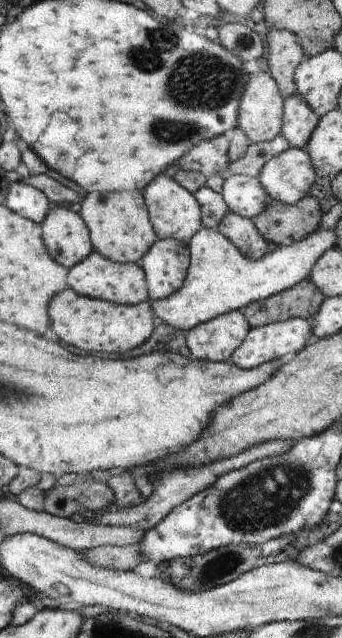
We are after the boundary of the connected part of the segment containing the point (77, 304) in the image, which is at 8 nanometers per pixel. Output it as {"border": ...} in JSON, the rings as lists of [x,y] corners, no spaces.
{"border":[[[69,287],[51,298],[47,311],[51,315],[51,329],[63,343],[96,355],[100,353],[125,355],[127,351],[135,349],[137,345],[145,343],[151,337],[156,323],[149,301],[137,305],[116,304],[79,295]]]}

